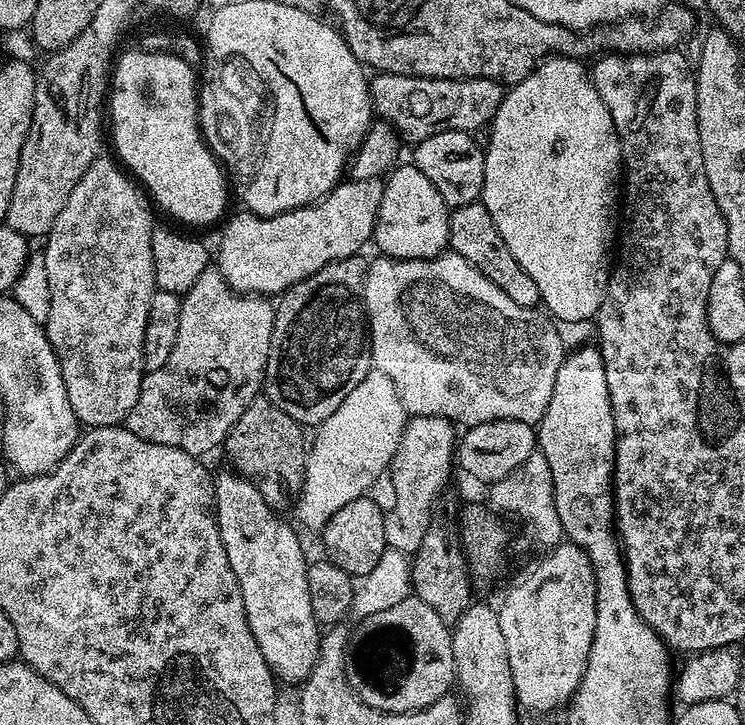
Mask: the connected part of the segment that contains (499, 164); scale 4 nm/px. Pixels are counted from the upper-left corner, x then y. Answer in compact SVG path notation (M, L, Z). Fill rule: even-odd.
M549 56L540 61L536 69L518 83L511 85L505 91L504 100L498 106L496 117L491 122L489 144L484 149L484 195L482 203L494 218L494 226L498 226L498 234L510 246L510 254L518 258L518 266L534 278L534 286L538 286L540 304L546 309L547 315L553 321L582 322L592 320L596 315L598 306L602 306L602 298L606 294L608 274L610 271L610 257L614 252L614 245L618 240L618 197L622 192L622 161L620 158L620 139L614 130L614 122L610 118L610 110L606 110L606 102L598 98L598 90L592 84L592 77L587 67L583 68L579 59L570 56Z

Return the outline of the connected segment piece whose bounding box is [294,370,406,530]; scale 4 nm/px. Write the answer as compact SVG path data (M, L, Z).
M370 370L346 399L342 406L330 414L315 429L316 437L311 437L310 447L307 449L308 461L304 464L304 485L298 499L294 504L294 513L308 528L323 529L324 523L332 517L335 512L346 502L354 502L358 497L369 491L368 487L379 478L385 475L386 469L398 450L400 439L403 436L406 423L406 413L402 406L402 398L398 398L398 390L394 390L394 382L386 378L386 374Z

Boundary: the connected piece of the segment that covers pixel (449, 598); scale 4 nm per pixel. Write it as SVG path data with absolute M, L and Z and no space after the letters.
M439 522L433 523L422 544L418 546L416 552L410 560L412 566L412 591L415 596L438 618L442 618L445 624L455 625L456 619L466 611L468 605L473 603L472 586L470 573L468 571L468 561L464 559L464 549L460 543L460 537L455 527L447 528Z

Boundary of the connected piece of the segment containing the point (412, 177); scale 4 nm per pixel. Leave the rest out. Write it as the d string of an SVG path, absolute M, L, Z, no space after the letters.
M411 162L401 163L387 173L382 190L382 206L372 231L379 251L394 260L425 260L439 256L449 247L448 217L450 209L442 202L442 194L434 190L430 178Z

